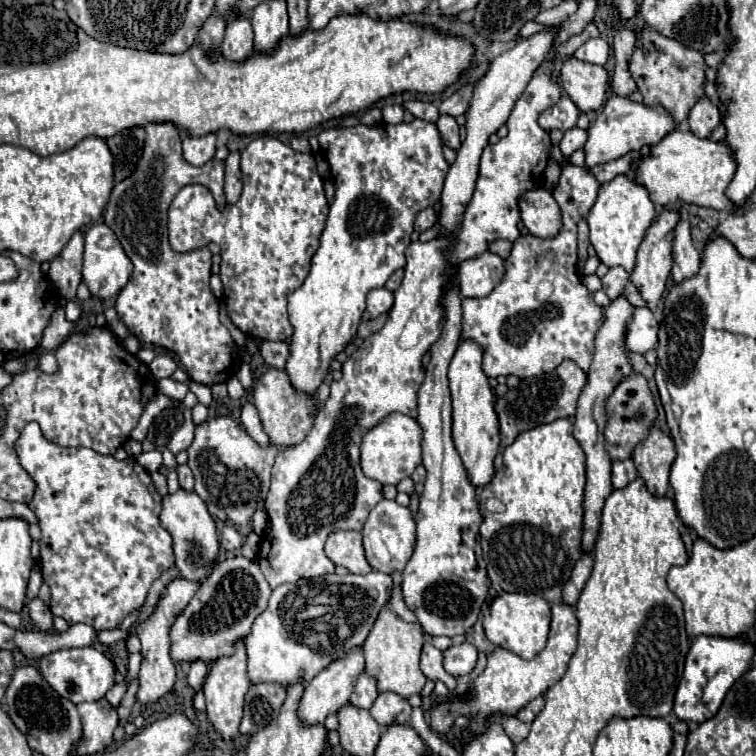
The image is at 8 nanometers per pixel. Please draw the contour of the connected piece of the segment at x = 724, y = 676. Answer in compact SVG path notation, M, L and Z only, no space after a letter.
M705 635L695 637L691 641L691 649L685 661L685 671L675 693L675 703L673 703L675 717L687 723L689 721L703 723L707 721L707 717L715 717L731 685L751 667L753 651L755 649L747 637L743 639L723 639L723 637L705 637Z

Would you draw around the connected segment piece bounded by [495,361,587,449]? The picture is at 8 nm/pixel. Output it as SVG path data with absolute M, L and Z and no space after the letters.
M563 361L553 373L549 375L537 375L523 379L517 389L509 389L505 397L499 397L495 403L495 411L499 417L499 429L501 429L501 449L511 445L515 437L527 429L533 429L535 425L553 423L559 417L573 417L575 405L579 399L579 393L585 385L587 377L585 371L575 365L575 361Z

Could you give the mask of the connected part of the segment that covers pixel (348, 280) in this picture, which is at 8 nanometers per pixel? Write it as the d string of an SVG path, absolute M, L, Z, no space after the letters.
M423 119L399 125L381 123L375 127L335 127L321 131L317 139L329 161L337 191L335 201L329 207L319 249L311 259L311 271L303 285L289 295L287 303L293 337L289 343L291 353L285 373L289 375L293 389L305 395L317 395L317 389L331 373L331 363L335 357L355 339L367 293L383 287L389 275L405 265L405 249L411 243L413 221L421 209L435 207L441 201L441 189L449 169L449 163L443 157L443 141L435 129L435 123L427 123Z

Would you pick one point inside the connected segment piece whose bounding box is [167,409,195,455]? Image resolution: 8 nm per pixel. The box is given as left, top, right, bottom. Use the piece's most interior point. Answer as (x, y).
(182, 438)

